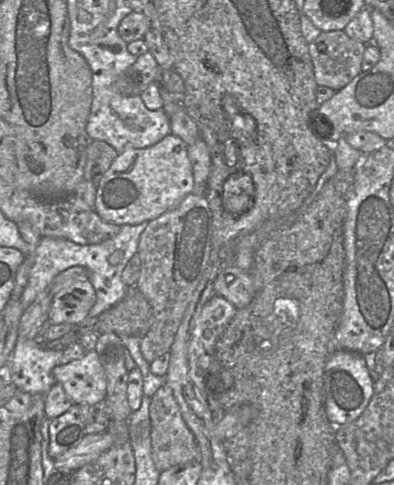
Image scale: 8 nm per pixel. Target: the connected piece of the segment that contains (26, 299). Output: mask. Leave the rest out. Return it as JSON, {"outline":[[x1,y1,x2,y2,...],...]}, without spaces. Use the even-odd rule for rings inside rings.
{"outline":[[148,222,135,225,123,224,117,235,92,245,80,245,65,238,41,237,33,252,33,265,20,298,22,309,29,307,57,275,78,265,89,269,90,281,96,291,96,302,90,308,89,317,97,316,114,306,126,296,129,290,129,286,122,281,122,273,130,258,137,252,140,235,147,224],[116,250,123,253,123,258,118,264,113,265,108,261,108,257]]}

